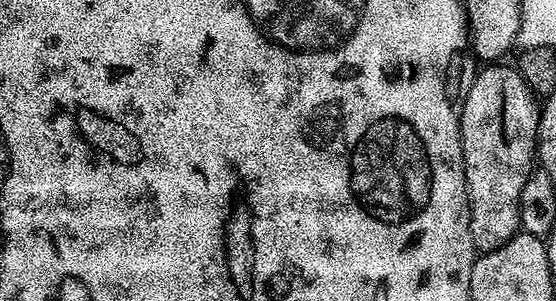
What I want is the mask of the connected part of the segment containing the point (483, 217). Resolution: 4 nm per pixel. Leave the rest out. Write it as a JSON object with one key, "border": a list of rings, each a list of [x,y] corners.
{"border":[[[484,65],[460,110],[460,136],[464,172],[468,186],[470,237],[477,252],[493,251],[513,239],[521,230],[520,198],[526,177],[538,159],[540,107],[537,96],[522,81],[515,66]]]}

